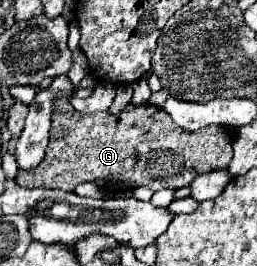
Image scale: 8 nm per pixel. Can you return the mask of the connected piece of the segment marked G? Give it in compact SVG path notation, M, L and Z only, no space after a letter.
M68 98L58 100L52 114L52 132L46 148L44 160L32 170L18 170L16 184L28 188L58 188L64 192L72 192L82 182L94 182L102 192L120 192L136 186L146 186L150 190L162 188L182 188L190 186L192 180L210 170L224 170L232 158L232 142L230 132L220 126L200 128L196 132L184 132L178 128L172 118L158 106L142 104L142 106L126 106L118 116L108 112L96 112L88 116L80 116Z

